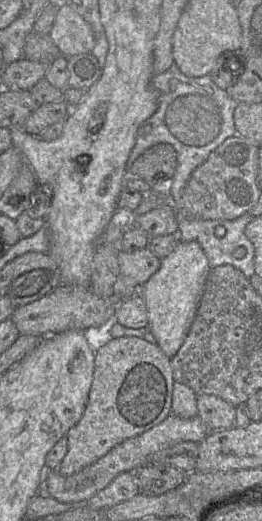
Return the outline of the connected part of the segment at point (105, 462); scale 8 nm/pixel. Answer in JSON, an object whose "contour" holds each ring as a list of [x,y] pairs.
{"contour":[[[171,413],[160,424],[114,446],[96,462],[71,476],[62,476],[57,470],[46,469],[44,472],[44,491],[47,495],[61,503],[87,501],[110,484],[119,474],[135,472],[143,466],[149,465],[151,457],[158,451],[180,442],[191,441],[200,443],[209,433],[209,429],[198,415],[182,419]]]}

